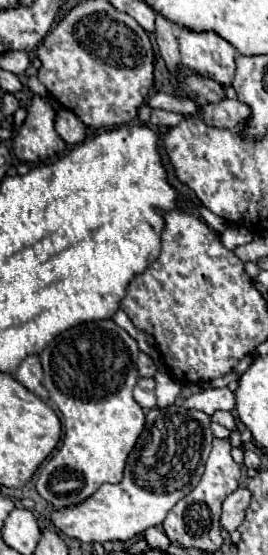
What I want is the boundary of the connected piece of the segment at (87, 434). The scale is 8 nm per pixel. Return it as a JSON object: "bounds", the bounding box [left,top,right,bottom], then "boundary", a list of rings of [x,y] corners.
{"bounds":[36,320,144,508],"boundary":[[[98,320],[74,326],[56,336],[40,354],[44,368],[44,386],[50,392],[50,400],[60,410],[64,424],[62,444],[44,464],[40,478],[36,482],[38,494],[54,508],[78,504],[92,496],[96,488],[100,488],[100,484],[122,480],[128,454],[134,448],[140,432],[144,430],[144,410],[132,396],[132,390],[138,382],[138,354],[140,350],[136,340],[118,324],[114,324],[114,320]]]}

